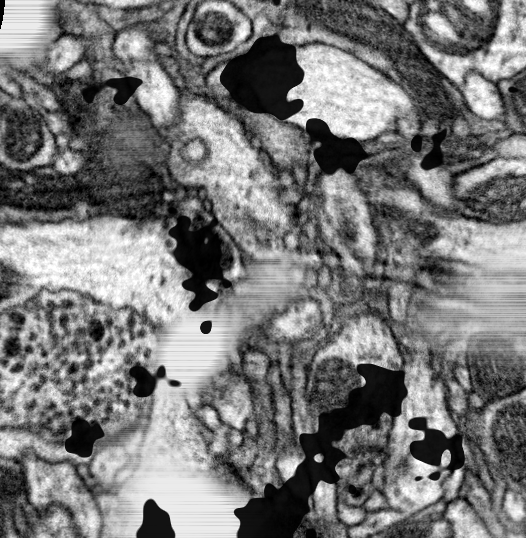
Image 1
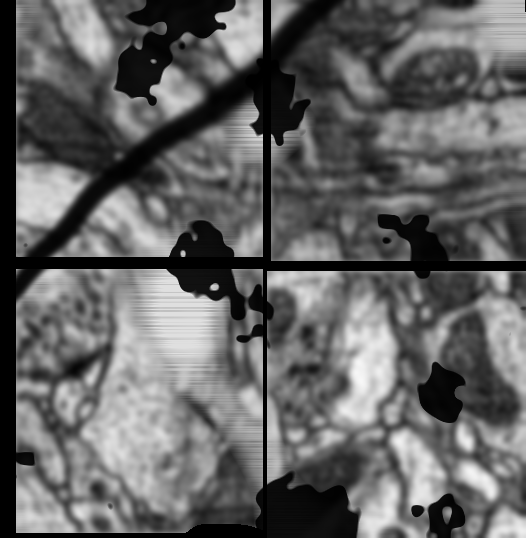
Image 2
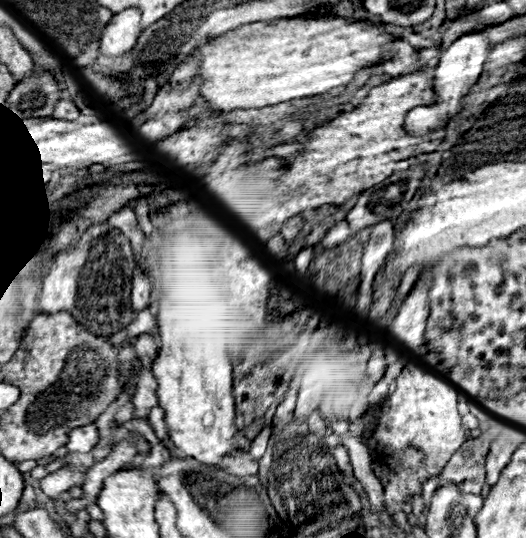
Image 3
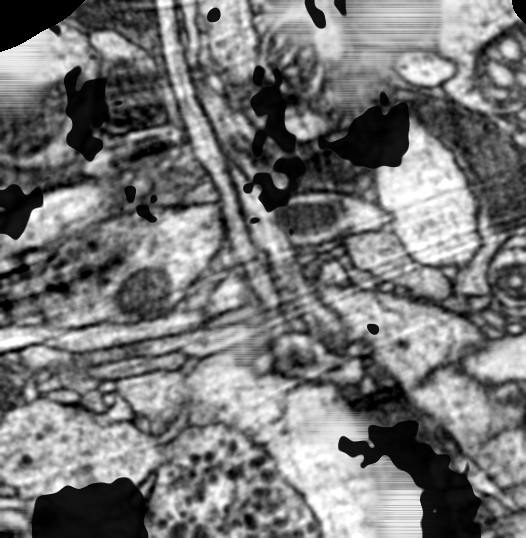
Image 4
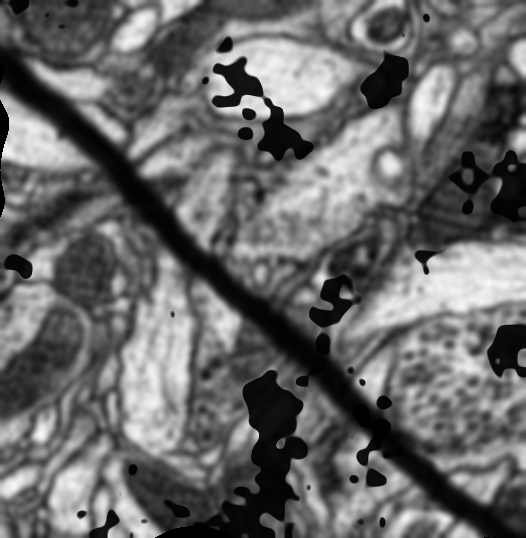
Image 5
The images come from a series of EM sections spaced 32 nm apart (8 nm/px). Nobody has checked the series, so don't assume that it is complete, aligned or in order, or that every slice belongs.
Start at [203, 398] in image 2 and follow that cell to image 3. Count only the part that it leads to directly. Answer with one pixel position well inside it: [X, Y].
[356, 360]

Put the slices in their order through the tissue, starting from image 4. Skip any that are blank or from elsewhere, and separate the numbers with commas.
4, 2, 1, 5, 3

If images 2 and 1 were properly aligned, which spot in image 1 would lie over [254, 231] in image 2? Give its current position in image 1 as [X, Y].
[302, 308]

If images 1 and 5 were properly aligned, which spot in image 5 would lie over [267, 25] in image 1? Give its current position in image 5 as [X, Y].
[334, 24]

